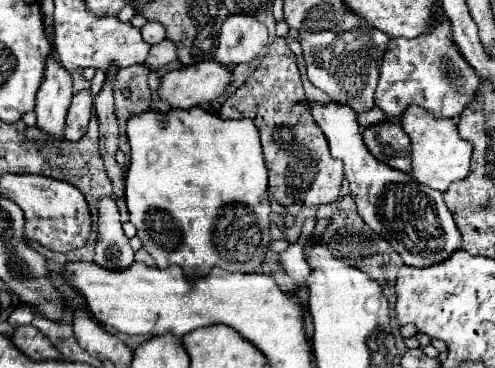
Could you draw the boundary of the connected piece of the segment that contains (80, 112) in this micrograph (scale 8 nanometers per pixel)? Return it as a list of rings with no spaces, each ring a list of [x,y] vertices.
[[[79,91],[73,95],[73,101],[67,113],[67,123],[65,123],[67,141],[79,141],[87,133],[91,107],[93,107],[93,99],[89,91]]]

